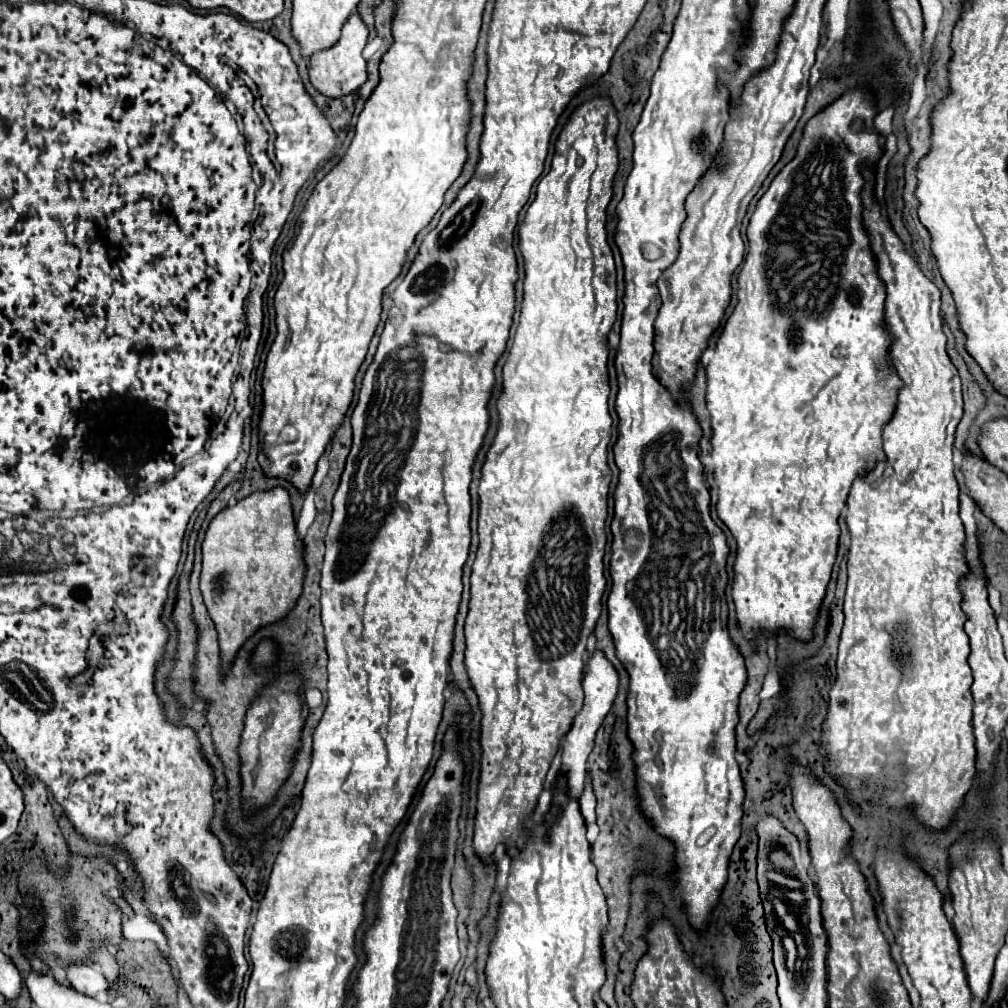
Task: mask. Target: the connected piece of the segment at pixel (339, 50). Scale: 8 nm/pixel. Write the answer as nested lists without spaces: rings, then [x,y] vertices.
[[[351,15],[347,23],[341,29],[341,37],[333,49],[327,49],[325,53],[315,53],[309,61],[309,79],[311,85],[325,97],[345,97],[349,93],[355,93],[365,81],[367,81],[367,71],[365,71],[365,59],[361,57],[365,45],[367,45],[367,25],[361,21],[361,17]]]

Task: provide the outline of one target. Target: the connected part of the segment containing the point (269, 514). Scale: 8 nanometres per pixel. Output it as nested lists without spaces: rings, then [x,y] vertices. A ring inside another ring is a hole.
[[[283,487],[257,491],[213,517],[203,541],[201,593],[219,633],[221,673],[231,669],[237,651],[257,629],[285,617],[301,595],[305,563],[295,541],[291,501]]]

